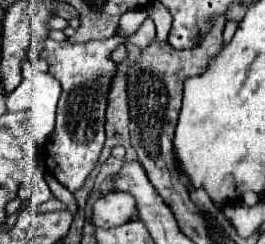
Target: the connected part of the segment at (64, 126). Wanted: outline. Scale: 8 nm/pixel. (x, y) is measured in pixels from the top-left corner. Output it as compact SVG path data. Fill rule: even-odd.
M150 17L144 19L144 23L138 27L136 33L128 37L110 37L104 41L90 41L90 43L70 43L70 41L52 41L48 39L42 47L40 57L50 63L50 75L54 75L62 85L62 95L58 101L58 113L56 113L56 129L52 137L46 141L46 167L54 177L68 189L76 191L84 185L86 177L94 169L100 151L104 147L104 115L106 115L106 103L110 93L112 77L118 71L118 65L112 61L112 51L118 45L138 45L140 51L146 49L156 37L154 21ZM50 153L54 153L56 167L50 169Z

